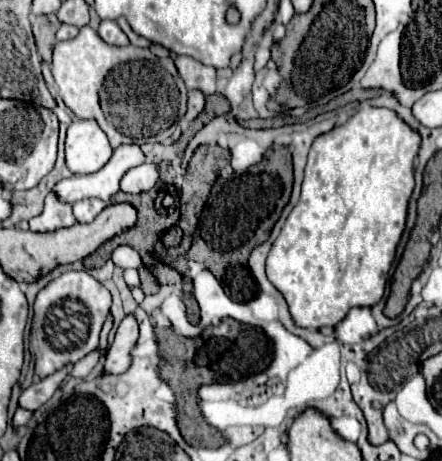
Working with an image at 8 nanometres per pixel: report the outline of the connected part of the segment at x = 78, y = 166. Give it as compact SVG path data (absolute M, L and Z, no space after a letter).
M75 119L67 129L65 157L67 167L75 175L89 175L99 171L111 159L111 145L107 135L95 121Z

